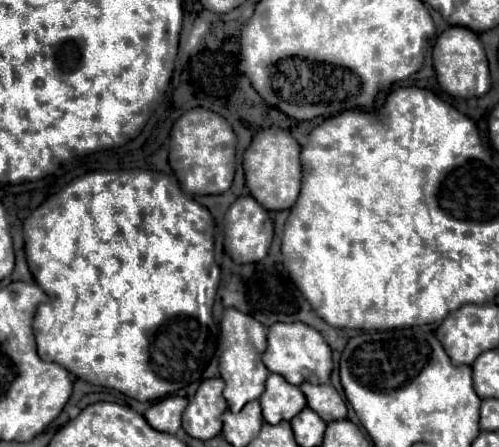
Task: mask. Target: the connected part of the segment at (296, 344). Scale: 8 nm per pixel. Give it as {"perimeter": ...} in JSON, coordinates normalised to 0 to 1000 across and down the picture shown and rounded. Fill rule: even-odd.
{"perimeter":[[[561,723],[545,727],[537,736],[537,776],[525,794],[529,817],[541,834],[565,839],[577,857],[601,861],[609,852],[617,857],[661,857],[661,830],[665,830],[665,785],[649,754],[625,736],[613,723]]]}

